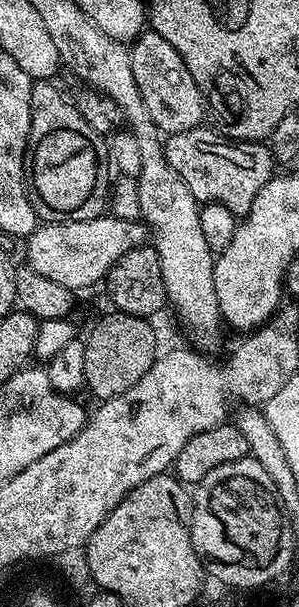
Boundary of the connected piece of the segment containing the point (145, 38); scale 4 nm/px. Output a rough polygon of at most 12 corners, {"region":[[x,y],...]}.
{"region":[[142,32],[129,58],[162,134],[207,117],[191,71],[163,35]]}

